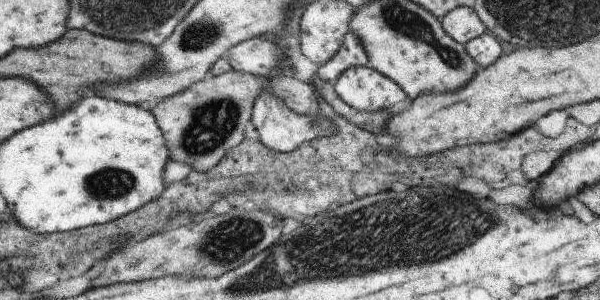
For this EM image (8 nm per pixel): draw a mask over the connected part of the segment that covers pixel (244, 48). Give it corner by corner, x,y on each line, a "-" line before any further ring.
259,37
238,43
223,57
229,60
235,72
269,76
275,73
282,59
282,51
271,37

